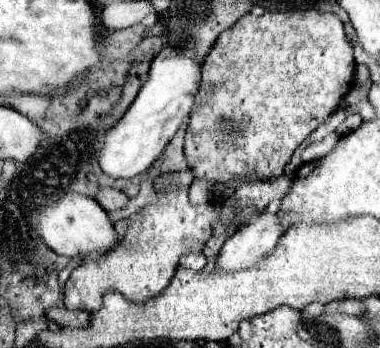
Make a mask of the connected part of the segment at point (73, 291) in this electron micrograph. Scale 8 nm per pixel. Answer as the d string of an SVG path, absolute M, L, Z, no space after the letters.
M188 189L158 193L156 203L140 209L138 213L134 213L128 219L128 229L126 229L126 235L124 235L124 241L120 243L120 247L100 255L94 261L86 261L72 271L72 275L64 287L64 305L68 309L80 309L80 311L94 313L102 307L102 297L106 291L118 291L132 303L144 303L144 301L160 295L166 289L166 285L170 283L170 279L174 277L180 255L200 253L204 249L206 241L212 237L212 221L216 219L216 209L218 209L218 205L214 205L214 203L192 205L188 201Z

